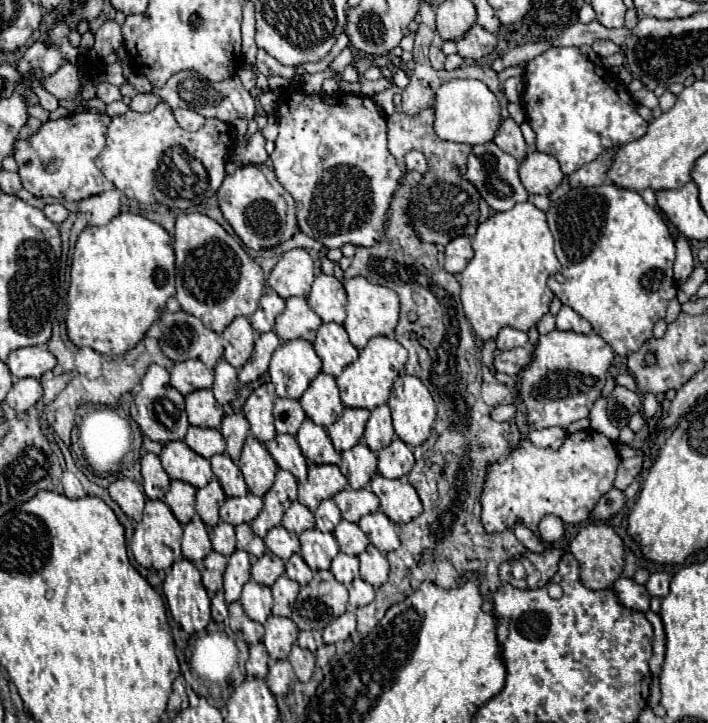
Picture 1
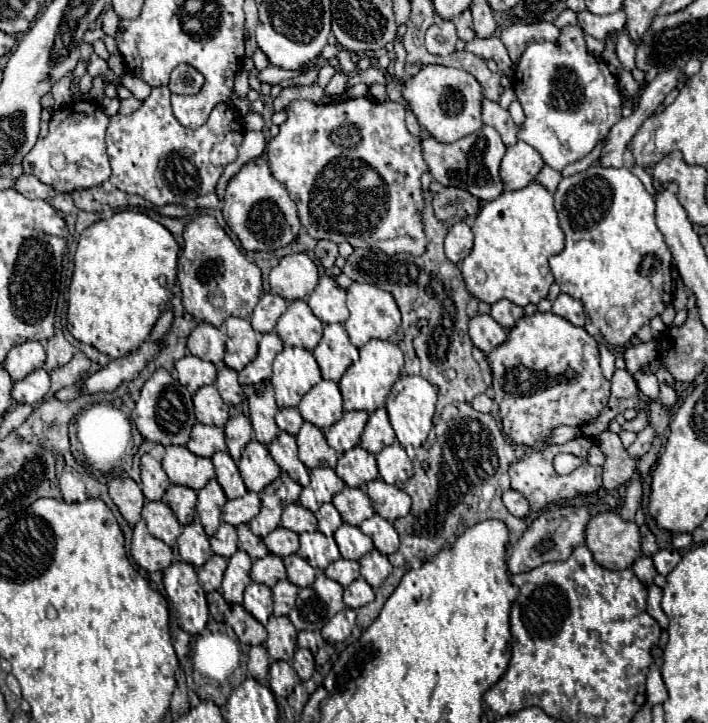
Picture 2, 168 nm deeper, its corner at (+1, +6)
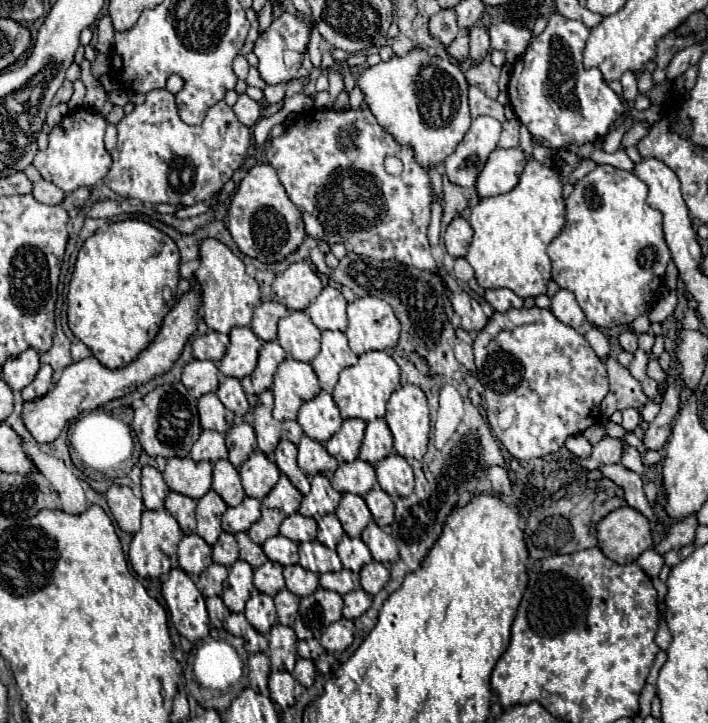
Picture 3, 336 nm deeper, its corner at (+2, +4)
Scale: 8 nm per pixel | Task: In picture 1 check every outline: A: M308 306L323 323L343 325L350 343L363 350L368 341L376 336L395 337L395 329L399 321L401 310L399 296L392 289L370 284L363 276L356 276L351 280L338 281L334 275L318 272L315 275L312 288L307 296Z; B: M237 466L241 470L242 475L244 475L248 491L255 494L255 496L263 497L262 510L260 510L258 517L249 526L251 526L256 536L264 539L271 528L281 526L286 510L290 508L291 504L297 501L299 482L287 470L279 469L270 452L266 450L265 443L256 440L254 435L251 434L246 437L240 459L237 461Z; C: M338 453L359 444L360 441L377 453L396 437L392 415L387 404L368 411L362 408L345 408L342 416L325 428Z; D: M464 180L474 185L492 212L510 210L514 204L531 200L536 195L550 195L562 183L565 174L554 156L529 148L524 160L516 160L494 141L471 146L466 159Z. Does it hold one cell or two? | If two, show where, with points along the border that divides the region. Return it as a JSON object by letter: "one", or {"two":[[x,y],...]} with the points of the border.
{"A":{"two":[[342,282],[346,294],[346,316],[343,324]]},"B":{"two":[[279,469],[272,483],[263,497]]},"C":{"two":[[371,411],[365,423],[362,440]]},"D":{"two":[[519,161],[519,181],[530,198]]}}

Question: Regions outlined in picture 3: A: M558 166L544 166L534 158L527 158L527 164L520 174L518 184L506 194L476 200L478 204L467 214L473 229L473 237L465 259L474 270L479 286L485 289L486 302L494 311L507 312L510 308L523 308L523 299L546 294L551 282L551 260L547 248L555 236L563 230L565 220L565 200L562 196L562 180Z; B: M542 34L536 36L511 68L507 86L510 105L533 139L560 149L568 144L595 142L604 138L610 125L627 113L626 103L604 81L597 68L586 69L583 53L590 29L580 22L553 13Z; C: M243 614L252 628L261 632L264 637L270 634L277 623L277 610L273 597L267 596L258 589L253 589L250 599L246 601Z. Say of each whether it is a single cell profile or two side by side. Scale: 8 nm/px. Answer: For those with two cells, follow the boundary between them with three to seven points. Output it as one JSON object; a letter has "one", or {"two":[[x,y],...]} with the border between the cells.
{"A":{"two":[[485,289],[508,287],[523,298]]},"B":"one","C":"one"}

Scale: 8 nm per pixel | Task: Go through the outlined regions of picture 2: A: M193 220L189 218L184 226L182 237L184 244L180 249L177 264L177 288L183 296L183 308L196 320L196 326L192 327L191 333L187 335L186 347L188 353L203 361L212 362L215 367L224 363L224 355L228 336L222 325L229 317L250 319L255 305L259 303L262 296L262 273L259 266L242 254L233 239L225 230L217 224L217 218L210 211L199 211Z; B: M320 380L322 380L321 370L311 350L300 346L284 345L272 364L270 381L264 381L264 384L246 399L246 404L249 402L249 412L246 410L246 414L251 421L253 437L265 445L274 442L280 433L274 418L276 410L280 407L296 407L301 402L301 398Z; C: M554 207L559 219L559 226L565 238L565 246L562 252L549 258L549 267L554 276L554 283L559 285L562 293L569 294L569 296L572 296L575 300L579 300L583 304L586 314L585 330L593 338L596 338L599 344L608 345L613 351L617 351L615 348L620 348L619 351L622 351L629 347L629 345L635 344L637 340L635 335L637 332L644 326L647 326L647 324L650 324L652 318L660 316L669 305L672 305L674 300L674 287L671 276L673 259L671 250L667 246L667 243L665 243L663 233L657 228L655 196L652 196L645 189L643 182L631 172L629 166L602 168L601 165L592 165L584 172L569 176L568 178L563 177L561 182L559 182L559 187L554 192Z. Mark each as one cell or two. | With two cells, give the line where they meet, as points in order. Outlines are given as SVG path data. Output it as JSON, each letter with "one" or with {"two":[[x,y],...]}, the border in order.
{"A":{"two":[[196,321],[206,321],[221,328]]},"B":{"two":[[270,381],[276,404],[279,407]]},"C":"one"}

